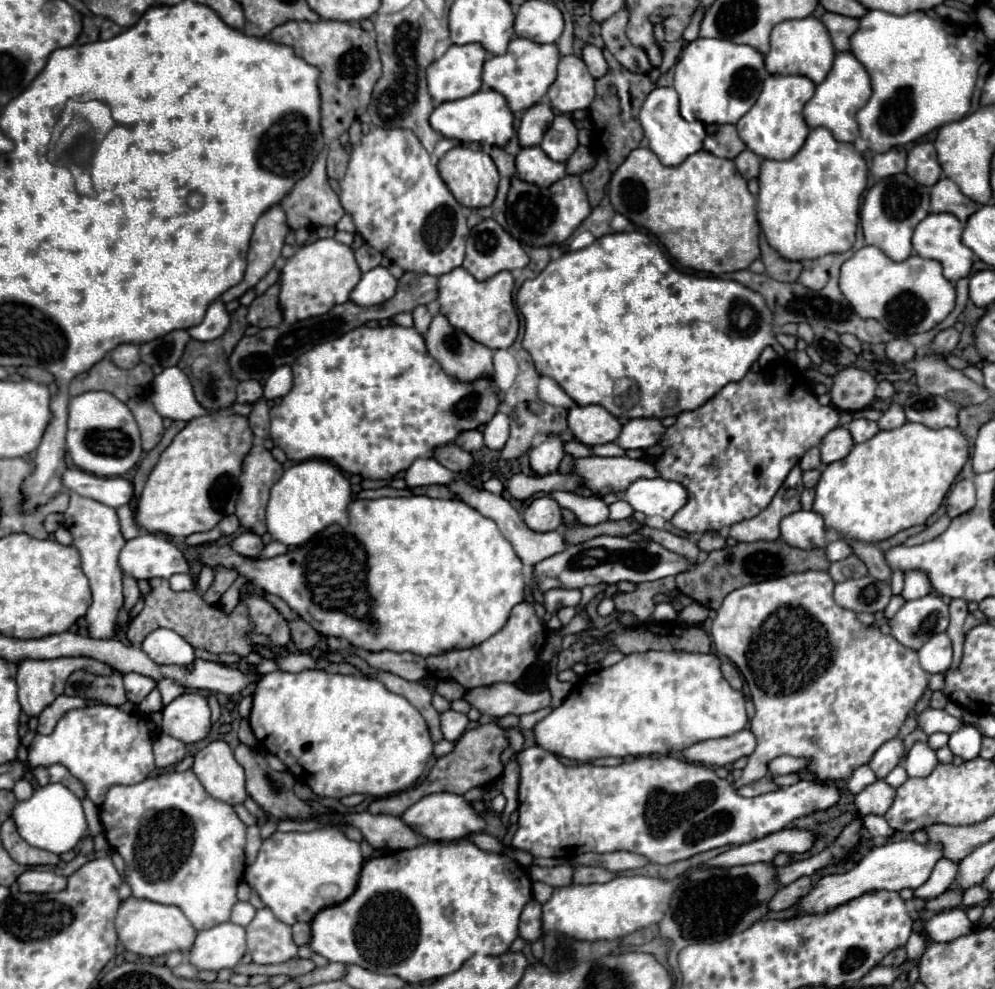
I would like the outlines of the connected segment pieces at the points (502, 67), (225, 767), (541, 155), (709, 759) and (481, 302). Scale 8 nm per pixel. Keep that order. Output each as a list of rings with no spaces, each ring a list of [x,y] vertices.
[[[513,38],[509,50],[503,56],[491,56],[483,66],[483,84],[501,92],[513,112],[527,110],[529,106],[541,102],[547,94],[547,88],[555,82],[557,64],[559,64],[557,44],[535,44],[527,38]]]
[[[217,740],[195,754],[193,768],[203,788],[227,804],[241,804],[247,798],[245,774],[227,742]]]
[[[539,146],[521,148],[521,152],[515,158],[515,164],[517,164],[517,176],[521,180],[539,184],[541,188],[551,186],[553,182],[561,180],[567,174],[565,162],[551,160]]]
[[[751,730],[737,732],[729,738],[719,740],[705,740],[697,742],[683,750],[685,760],[705,766],[727,766],[739,760],[741,756],[749,756],[755,750],[755,736],[751,736]]]
[[[455,268],[439,278],[439,304],[453,328],[463,330],[475,342],[487,348],[509,348],[519,332],[519,318],[513,306],[515,280],[511,272],[499,272],[493,278],[479,282],[465,268]]]

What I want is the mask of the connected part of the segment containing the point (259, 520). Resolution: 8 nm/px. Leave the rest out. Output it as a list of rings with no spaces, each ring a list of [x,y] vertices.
[[[253,446],[243,460],[237,518],[241,526],[251,528],[259,536],[263,536],[267,530],[265,508],[269,500],[269,490],[281,474],[283,466],[271,456],[265,446]]]

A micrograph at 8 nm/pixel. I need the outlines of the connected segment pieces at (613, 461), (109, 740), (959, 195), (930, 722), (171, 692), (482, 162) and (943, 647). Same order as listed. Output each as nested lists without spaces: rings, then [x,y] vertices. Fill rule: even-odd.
[[[627,456],[619,458],[577,458],[575,472],[583,478],[585,486],[601,496],[609,492],[625,492],[639,478],[659,478],[655,464],[647,460],[633,460]]]
[[[93,704],[69,710],[47,736],[37,734],[29,746],[29,768],[47,768],[53,764],[65,766],[83,786],[95,806],[101,806],[105,794],[117,784],[139,784],[153,770],[153,730],[143,714],[127,714],[121,708]]]
[[[941,178],[931,188],[931,210],[933,212],[951,212],[965,224],[977,208],[979,208],[977,202],[963,196],[963,192],[953,180]]]
[[[927,708],[923,714],[917,716],[917,720],[919,720],[919,726],[927,734],[935,734],[935,732],[953,734],[963,726],[963,722],[959,718],[949,716],[945,710],[933,710],[933,708]]]
[[[161,678],[157,680],[157,688],[163,696],[163,704],[169,704],[173,702],[177,696],[181,696],[185,692],[185,686],[179,684],[177,680],[171,680],[171,678]]]
[[[455,146],[451,148],[441,160],[439,160],[439,174],[447,188],[453,192],[455,200],[467,208],[485,208],[491,206],[495,194],[497,194],[497,184],[499,184],[499,174],[493,164],[493,160],[485,152],[473,152],[467,146]]]
[[[945,632],[939,636],[931,636],[931,640],[917,654],[919,654],[923,670],[927,670],[929,674],[945,672],[951,666],[951,658],[953,658],[951,640]]]

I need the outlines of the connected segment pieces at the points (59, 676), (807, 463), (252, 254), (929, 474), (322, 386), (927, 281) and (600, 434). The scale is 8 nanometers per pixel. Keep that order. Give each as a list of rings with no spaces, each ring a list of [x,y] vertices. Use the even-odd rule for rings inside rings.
[[[53,658],[53,660],[23,660],[17,670],[17,688],[19,688],[19,704],[21,710],[29,716],[39,716],[43,708],[47,708],[55,696],[61,696],[67,684],[67,678],[75,670],[89,670],[95,674],[111,674],[113,668],[91,658]]]
[[[811,448],[805,452],[805,456],[799,462],[801,470],[813,470],[813,468],[821,468],[821,460],[819,460],[819,448]]]
[[[281,206],[269,208],[257,220],[255,230],[253,230],[253,238],[251,238],[251,248],[247,254],[249,264],[245,270],[245,278],[221,296],[223,302],[237,300],[247,290],[255,288],[255,284],[273,268],[275,260],[281,256],[281,248],[285,244],[287,232],[289,232],[289,226],[285,222],[285,212],[281,210]]]
[[[907,422],[895,430],[881,430],[871,440],[855,444],[849,456],[827,464],[819,484],[815,486],[813,510],[819,512],[827,528],[837,530],[845,538],[863,542],[881,542],[911,526],[921,526],[937,512],[953,480],[969,458],[969,442],[957,428],[931,430],[923,424]]]
[[[359,326],[359,328],[339,336],[335,340],[317,344],[315,348],[311,348],[311,352],[305,352],[303,356],[299,356],[299,360],[293,364],[293,390],[287,396],[283,396],[271,408],[271,440],[293,462],[303,462],[303,460],[319,458],[319,460],[327,460],[327,462],[335,464],[337,468],[341,468],[347,474],[359,474],[359,476],[371,478],[371,480],[387,480],[387,478],[395,478],[399,472],[407,470],[417,458],[433,458],[437,448],[455,442],[455,438],[461,432],[475,430],[475,428],[487,424],[497,414],[497,410],[499,410],[497,394],[499,394],[499,386],[497,386],[497,382],[493,378],[477,378],[473,382],[461,382],[461,380],[449,376],[441,368],[441,364],[427,352],[425,340],[423,340],[423,336],[415,328],[404,328],[403,326],[378,326],[370,328],[369,326]]]
[[[863,246],[841,266],[839,288],[849,300],[849,304],[855,308],[855,312],[859,312],[861,318],[875,318],[885,326],[885,330],[889,330],[897,338],[933,330],[955,308],[955,286],[943,276],[943,268],[937,260],[925,260],[913,254],[903,262],[893,262],[875,246]]]
[[[573,406],[569,410],[569,428],[577,440],[583,444],[607,444],[615,442],[623,424],[603,406]]]

